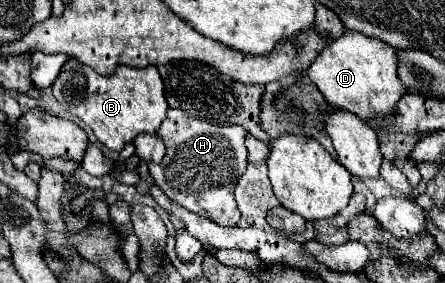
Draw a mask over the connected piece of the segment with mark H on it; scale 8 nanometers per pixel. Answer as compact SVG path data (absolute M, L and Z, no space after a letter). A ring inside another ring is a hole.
M170 108L164 122L158 128L158 136L162 136L166 144L166 156L162 158L160 164L150 164L150 174L156 182L156 186L178 206L208 218L216 224L222 226L236 226L240 220L240 212L234 202L234 186L246 170L246 146L244 146L244 136L246 130L242 126L220 126L220 124L210 124L200 118L188 116L184 110L174 110Z

